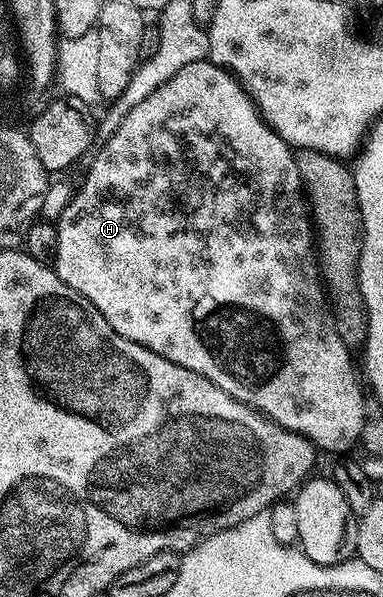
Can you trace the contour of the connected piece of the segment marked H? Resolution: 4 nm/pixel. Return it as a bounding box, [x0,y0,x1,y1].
[54,59,366,452]

